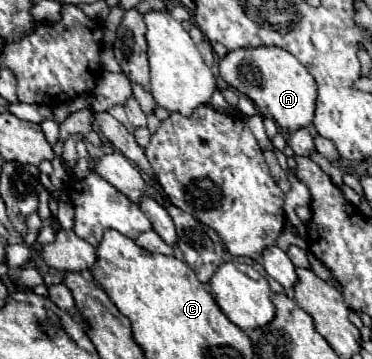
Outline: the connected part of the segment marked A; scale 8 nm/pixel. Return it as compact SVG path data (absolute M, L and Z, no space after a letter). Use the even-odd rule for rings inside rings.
M262 45L230 51L220 59L220 77L230 87L248 95L260 115L270 115L278 127L286 131L306 127L314 119L316 81L292 53L286 53L280 47Z

